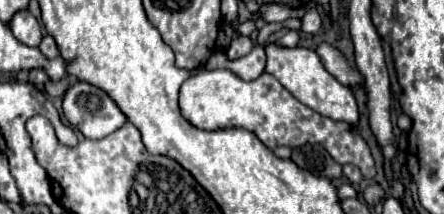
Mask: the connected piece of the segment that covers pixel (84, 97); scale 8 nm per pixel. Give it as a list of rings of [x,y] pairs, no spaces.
[[[83,81],[73,83],[65,91],[63,113],[67,121],[87,139],[103,139],[127,121],[115,101],[103,89]]]

